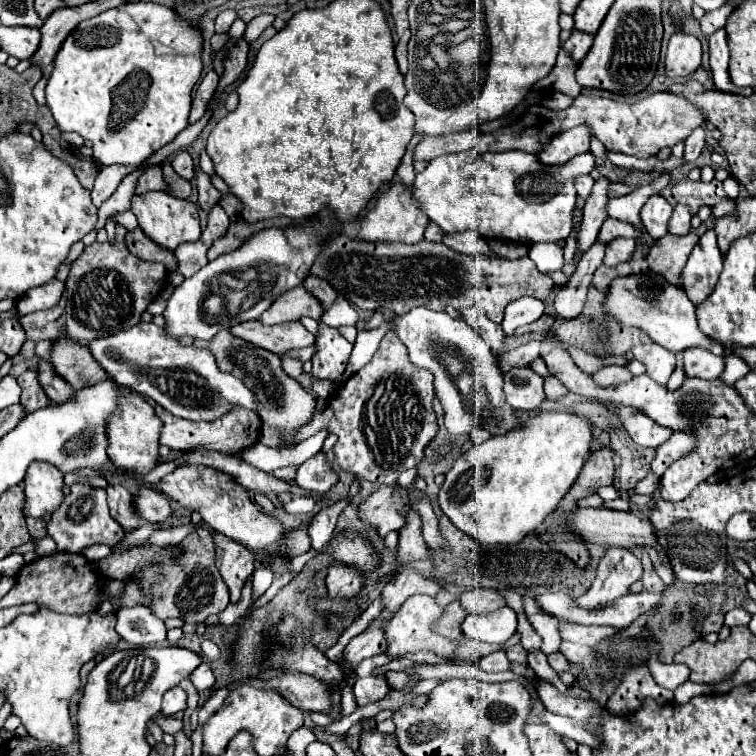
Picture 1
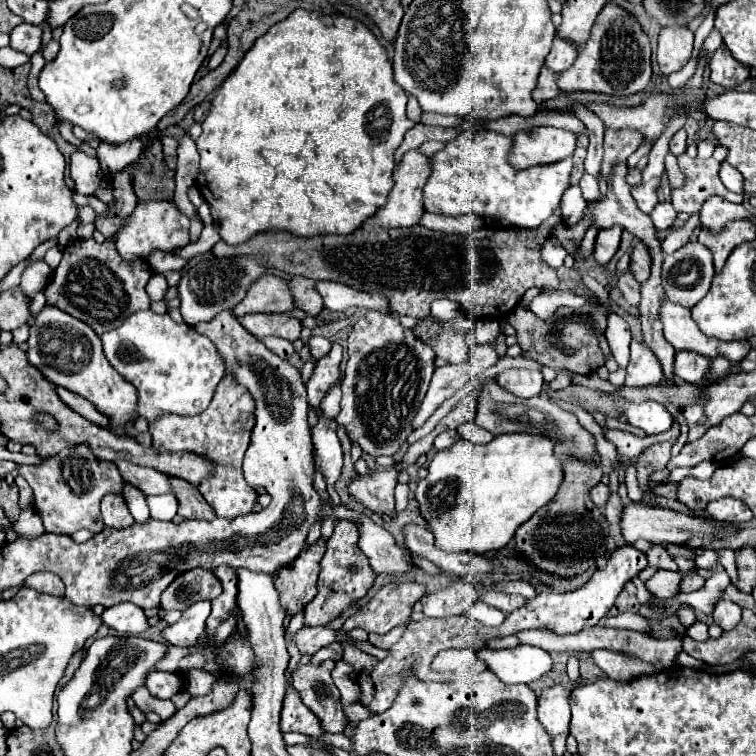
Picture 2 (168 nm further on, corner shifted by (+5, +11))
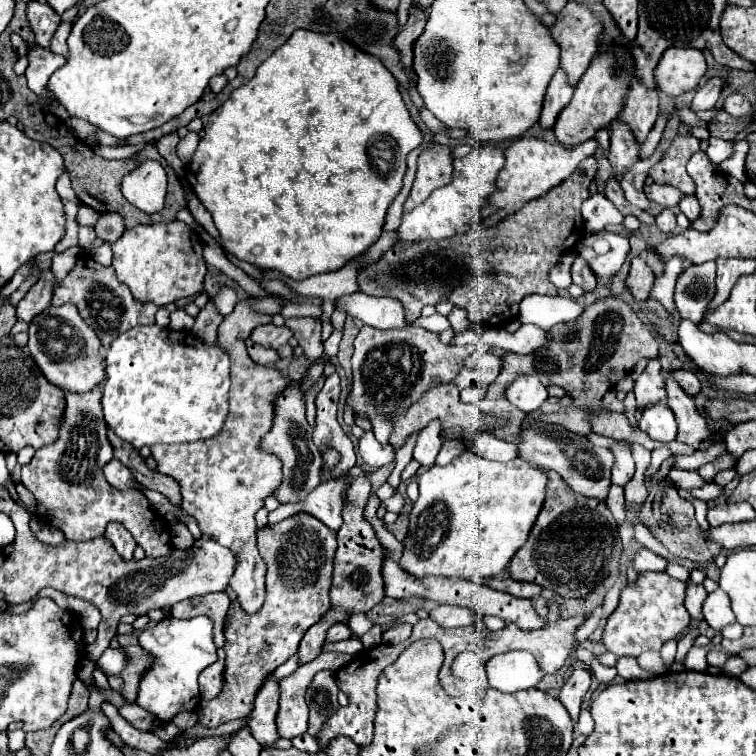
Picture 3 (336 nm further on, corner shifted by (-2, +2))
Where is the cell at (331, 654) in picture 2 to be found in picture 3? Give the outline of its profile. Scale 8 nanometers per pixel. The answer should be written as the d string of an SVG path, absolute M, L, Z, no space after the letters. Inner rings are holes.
M322 651L314 661L302 665L296 673L280 679L280 713L276 717L280 737L294 739L308 731L308 705L304 701L304 693L312 677L322 669L342 669L352 659L352 655Z

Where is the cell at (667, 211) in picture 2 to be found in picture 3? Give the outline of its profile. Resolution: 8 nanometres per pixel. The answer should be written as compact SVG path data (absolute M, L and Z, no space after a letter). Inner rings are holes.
M664 209L662 213L656 215L656 225L664 233L672 233L676 229L676 215L670 209Z

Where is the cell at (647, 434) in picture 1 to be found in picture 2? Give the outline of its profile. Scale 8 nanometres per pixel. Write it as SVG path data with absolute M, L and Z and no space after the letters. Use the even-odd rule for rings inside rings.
M621 400L619 406L623 408L623 416L647 434L661 434L673 426L673 416L659 402L649 400L641 404L625 404L625 400Z

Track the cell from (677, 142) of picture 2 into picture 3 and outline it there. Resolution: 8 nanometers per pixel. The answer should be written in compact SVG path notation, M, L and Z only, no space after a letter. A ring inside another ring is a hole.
M678 135L660 163L650 169L650 177L658 185L672 185L682 193L692 193L692 179L686 173L688 159L700 149L700 141L692 135Z

